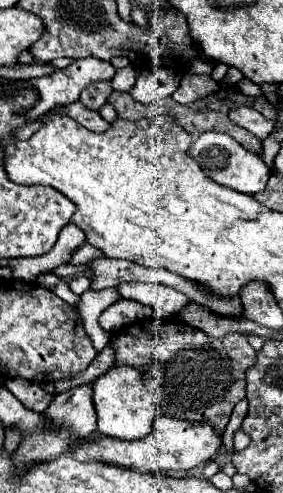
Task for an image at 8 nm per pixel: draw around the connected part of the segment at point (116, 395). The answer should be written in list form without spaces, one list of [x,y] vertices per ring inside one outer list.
[[[112,366],[106,374],[94,380],[94,408],[98,416],[98,432],[112,438],[136,440],[144,438],[154,430],[158,418],[158,398],[150,394],[148,386],[142,382],[142,374],[132,366]]]

